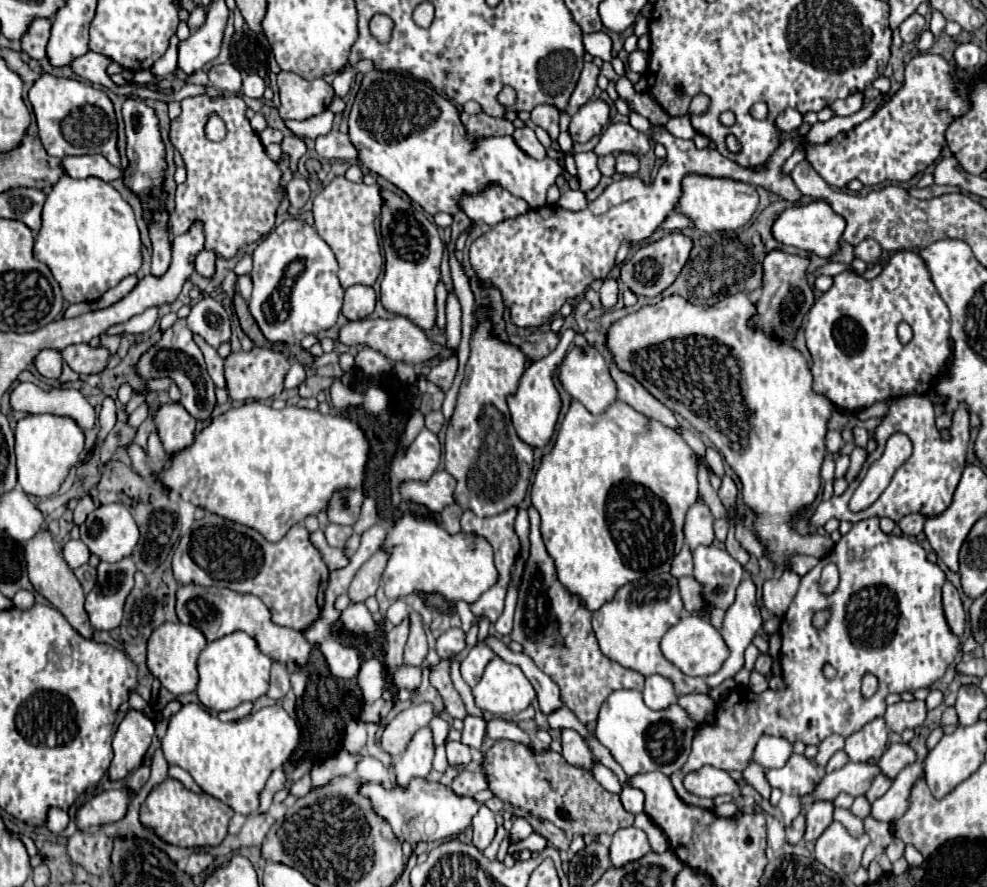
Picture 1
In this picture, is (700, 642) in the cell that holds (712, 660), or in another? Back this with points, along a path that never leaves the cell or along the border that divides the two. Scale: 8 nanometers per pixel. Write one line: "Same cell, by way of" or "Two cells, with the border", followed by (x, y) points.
Same cell, by way of (711, 649)

